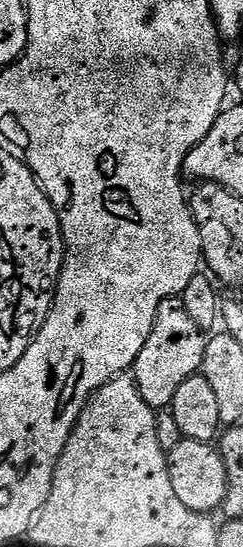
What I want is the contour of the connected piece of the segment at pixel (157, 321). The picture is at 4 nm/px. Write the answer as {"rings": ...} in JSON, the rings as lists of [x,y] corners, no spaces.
{"rings":[[[179,298],[162,301],[158,306],[158,314],[154,318],[154,330],[150,330],[150,338],[146,338],[146,346],[142,346],[142,354],[138,354],[134,365],[134,379],[140,388],[142,402],[146,402],[146,406],[150,406],[153,410],[171,409],[174,393],[178,391],[178,386],[182,386],[182,382],[186,382],[186,378],[200,372],[207,345],[208,336],[205,329],[200,328],[198,322],[194,322],[194,318],[190,318],[190,314],[186,314],[186,306]]]}

